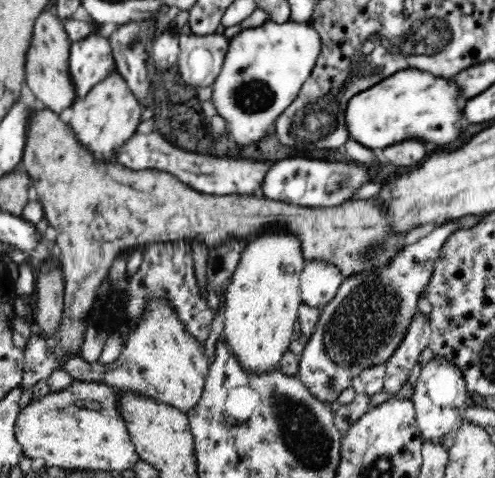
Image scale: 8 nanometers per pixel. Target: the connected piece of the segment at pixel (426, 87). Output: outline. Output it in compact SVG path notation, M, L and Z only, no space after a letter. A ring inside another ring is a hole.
M418 68L400 69L376 86L360 92L359 96L354 96L348 104L345 120L351 139L370 149L418 140L424 146L432 146L432 150L440 150L460 142L470 124L460 85L454 78L436 76Z

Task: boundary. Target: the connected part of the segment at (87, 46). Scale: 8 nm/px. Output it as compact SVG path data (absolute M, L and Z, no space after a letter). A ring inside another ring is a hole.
M93 30L86 38L71 43L70 71L77 99L86 97L91 88L117 72L109 35Z

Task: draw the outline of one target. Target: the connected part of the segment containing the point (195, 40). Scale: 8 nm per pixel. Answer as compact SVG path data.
M224 33L206 36L179 35L178 69L192 86L211 86L220 74L229 47Z

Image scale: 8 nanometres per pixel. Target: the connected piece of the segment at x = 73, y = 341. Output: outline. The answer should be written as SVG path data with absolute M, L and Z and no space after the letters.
M45 109L36 112L29 125L24 157L20 168L30 176L34 188L37 190L39 203L43 206L45 217L51 230L56 232L55 242L60 252L60 268L64 276L64 316L60 322L58 340L54 349L65 357L78 355L84 340L84 328L92 312L96 291L114 260L119 255L128 256L132 249L145 246L148 243L176 241L182 239L200 240L209 248L216 248L228 238L239 238L242 243L252 240L258 232L264 230L268 223L284 223L292 230L302 244L303 257L306 260L322 260L337 266L344 277L368 274L368 272L382 272L392 260L406 248L405 239L408 232L393 232L390 217L386 213L384 199L354 199L335 207L308 208L295 204L288 204L255 196L216 196L204 194L192 189L187 184L166 172L156 168L132 171L118 162L108 165L98 165L96 159L86 152L68 125L61 122L58 115Z

